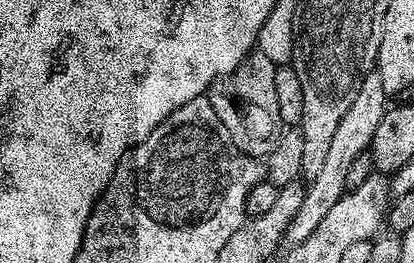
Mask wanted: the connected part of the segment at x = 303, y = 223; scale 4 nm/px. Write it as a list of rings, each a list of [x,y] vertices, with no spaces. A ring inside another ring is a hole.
[[[372,71],[368,73],[365,83],[361,83],[361,91],[357,91],[357,99],[353,99],[353,107],[345,111],[341,124],[337,126],[325,163],[321,163],[321,171],[317,171],[317,175],[310,178],[306,186],[307,194],[301,203],[301,211],[297,211],[297,215],[293,215],[293,223],[289,223],[289,231],[285,238],[288,246],[294,247],[309,239],[309,235],[317,231],[321,219],[325,219],[325,215],[329,215],[329,210],[337,204],[337,199],[341,199],[347,192],[349,167],[357,159],[357,155],[370,150],[373,135],[377,132],[377,126],[381,124],[381,119],[387,114],[388,108],[389,94],[381,83],[381,75],[378,71]]]

